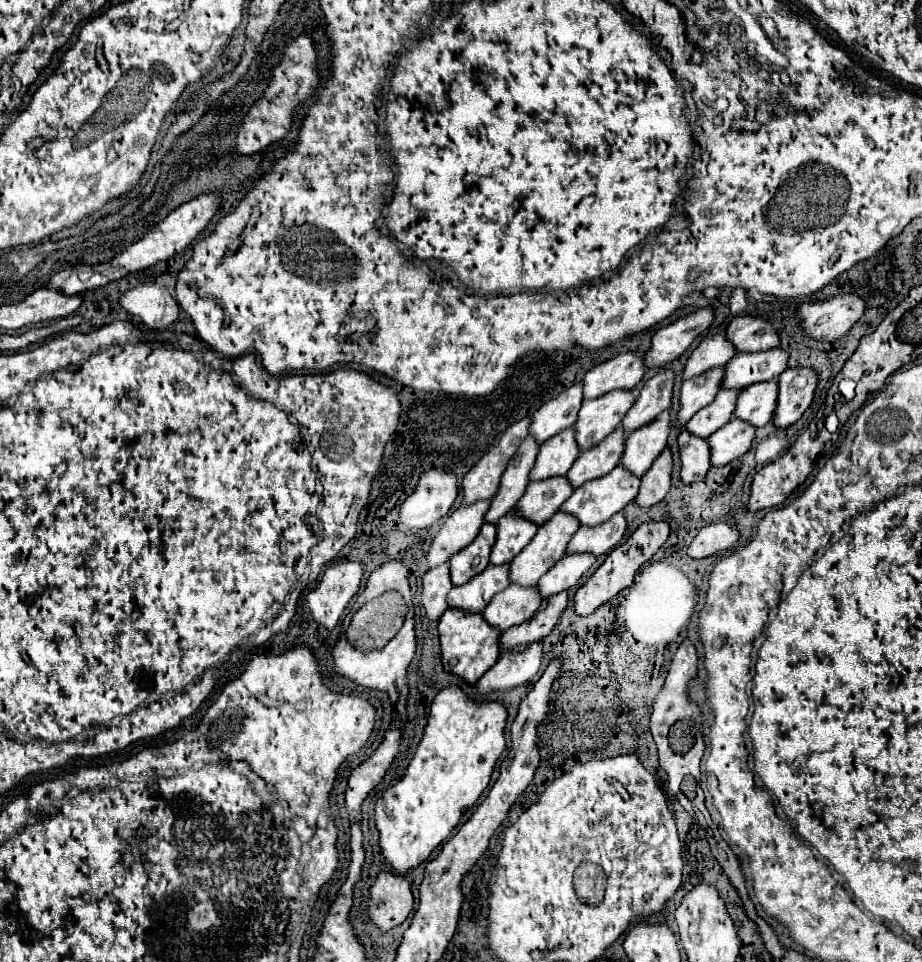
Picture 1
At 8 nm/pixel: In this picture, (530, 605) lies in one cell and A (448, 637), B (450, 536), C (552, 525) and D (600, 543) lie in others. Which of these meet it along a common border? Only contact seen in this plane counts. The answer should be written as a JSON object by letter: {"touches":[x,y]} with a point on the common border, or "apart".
{"A":{"touches":[488,623]},"B":"apart","C":{"touches":[522,586]},"D":"apart"}

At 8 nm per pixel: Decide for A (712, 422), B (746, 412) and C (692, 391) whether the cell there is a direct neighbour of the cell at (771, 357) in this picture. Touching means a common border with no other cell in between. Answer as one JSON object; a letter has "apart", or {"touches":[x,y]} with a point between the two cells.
{"A":{"touches":[728,389]},"B":{"touches":[757,383]},"C":{"touches":[721,378]}}

